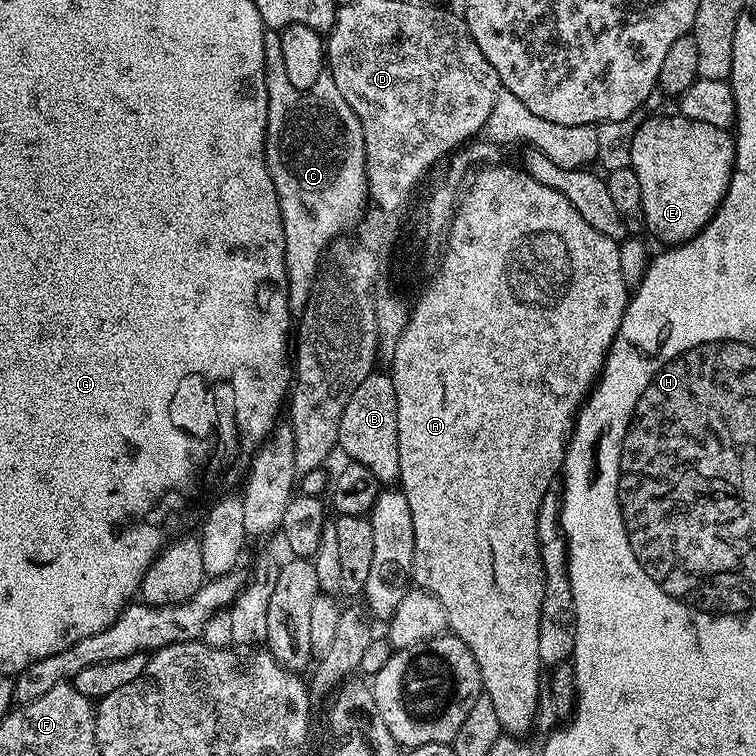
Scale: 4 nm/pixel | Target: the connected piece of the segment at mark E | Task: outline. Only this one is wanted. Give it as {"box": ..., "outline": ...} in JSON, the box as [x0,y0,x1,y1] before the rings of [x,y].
{"box":[630,114,736,246],"outline":[[[673,114],[673,116],[656,116],[653,120],[644,118],[637,133],[634,134],[633,145],[630,146],[630,158],[632,159],[630,166],[634,170],[634,174],[638,174],[638,183],[642,189],[642,210],[644,211],[644,222],[647,231],[649,233],[652,231],[661,240],[661,245],[675,246],[686,243],[687,240],[694,238],[708,225],[710,218],[714,218],[714,214],[718,210],[718,206],[730,186],[732,167],[734,166],[734,154],[736,153],[736,141],[733,133],[729,129],[727,132],[726,128],[724,126],[710,126],[706,122],[694,122],[685,116]]]}

